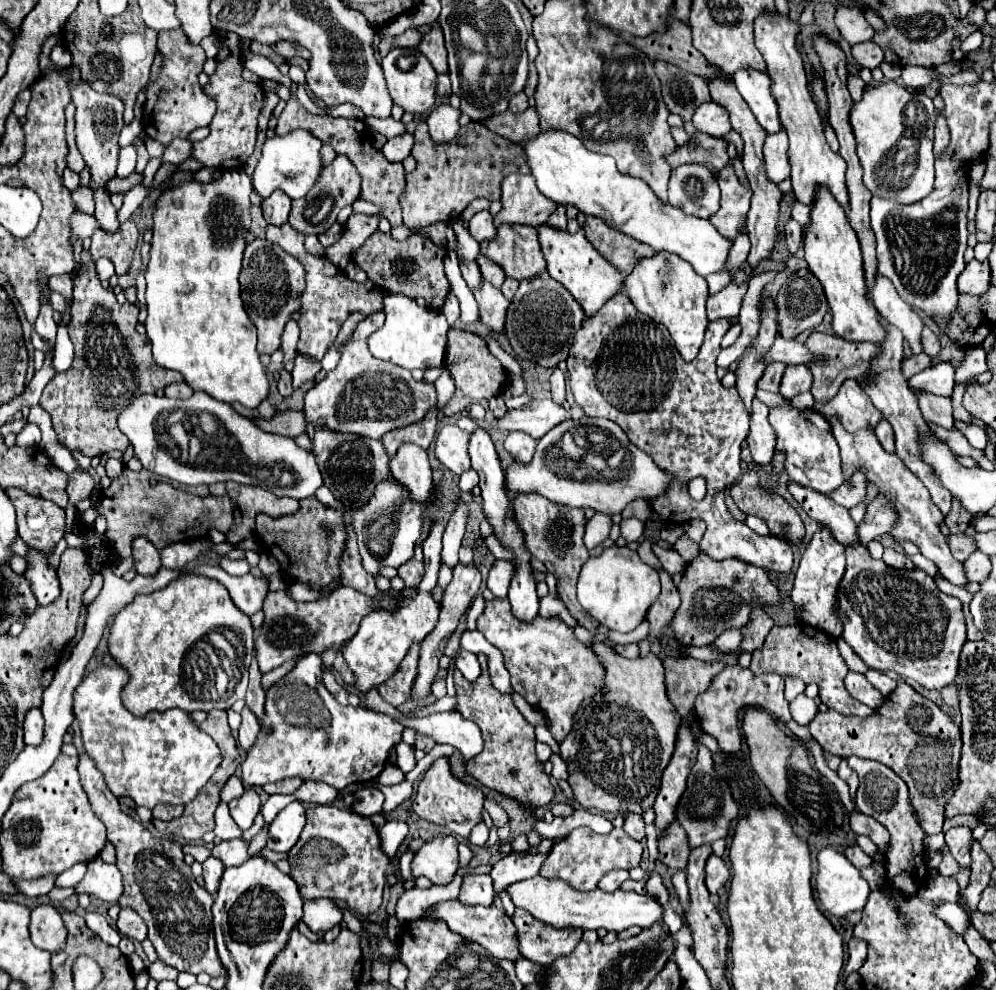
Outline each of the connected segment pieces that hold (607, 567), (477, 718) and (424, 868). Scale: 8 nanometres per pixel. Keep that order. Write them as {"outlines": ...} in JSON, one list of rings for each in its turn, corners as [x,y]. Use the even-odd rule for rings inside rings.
{"outlines":[[[[610,546],[600,556],[588,558],[578,578],[580,606],[602,626],[618,632],[632,632],[644,622],[648,608],[660,594],[658,572],[638,558],[638,552],[626,546]]],[[[478,654],[478,660],[482,664],[482,674],[476,682],[466,682],[462,678],[456,680],[456,690],[458,690],[456,712],[460,712],[464,718],[476,722],[482,728],[482,736],[486,742],[484,750],[476,758],[472,758],[464,764],[466,774],[476,778],[482,786],[488,786],[508,798],[514,798],[524,808],[534,812],[536,808],[548,806],[556,796],[554,786],[552,786],[550,778],[546,776],[542,762],[538,762],[538,758],[534,754],[534,744],[536,744],[534,728],[518,712],[512,698],[498,692],[492,686],[490,674],[488,674],[488,656]]],[[[440,836],[426,842],[412,860],[412,876],[426,876],[434,884],[450,884],[458,870],[458,840]]]]}

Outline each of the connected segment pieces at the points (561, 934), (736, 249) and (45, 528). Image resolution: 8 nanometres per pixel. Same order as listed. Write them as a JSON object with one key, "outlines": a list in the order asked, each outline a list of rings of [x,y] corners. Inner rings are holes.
{"outlines":[[[[523,909],[516,910],[512,922],[516,926],[520,954],[538,964],[552,964],[552,958],[570,954],[582,938],[582,930],[556,930],[554,926],[544,926],[544,922]]],[[[738,234],[732,248],[730,248],[730,254],[728,254],[728,262],[726,264],[742,264],[746,260],[750,252],[750,240],[748,240],[748,234]]],[[[6,490],[6,494],[12,498],[16,508],[18,532],[22,540],[31,548],[51,552],[64,534],[64,510],[54,502],[28,496],[22,490]],[[32,506],[36,512],[34,518],[30,516]]]]}

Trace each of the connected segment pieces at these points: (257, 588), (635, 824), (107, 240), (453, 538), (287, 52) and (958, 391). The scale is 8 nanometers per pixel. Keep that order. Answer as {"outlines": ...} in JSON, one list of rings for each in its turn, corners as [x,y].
{"outlines":[[[[200,564],[192,570],[194,574],[204,574],[208,578],[220,580],[230,590],[232,602],[248,616],[262,610],[262,602],[268,594],[268,578],[254,578],[252,574],[230,576],[218,564]]],[[[628,812],[626,818],[624,818],[624,830],[626,830],[634,840],[642,840],[642,838],[644,838],[644,822],[642,822],[642,816]]],[[[132,220],[122,224],[122,228],[114,234],[108,234],[104,230],[96,230],[92,234],[90,252],[92,252],[94,260],[100,260],[100,258],[112,260],[112,264],[116,266],[116,274],[122,276],[130,270],[130,262],[134,256],[138,236],[140,236],[140,232]]],[[[458,502],[446,530],[444,530],[444,538],[442,538],[442,564],[446,566],[456,566],[458,564],[458,550],[462,546],[462,538],[464,538],[464,528],[466,528],[466,516],[468,510],[464,506],[464,502]]],[[[288,41],[280,42],[280,46],[272,44],[272,50],[274,50],[274,52],[278,52],[280,56],[283,56],[286,59],[302,55],[302,58],[309,60],[311,57],[311,54],[307,49]]],[[[957,384],[954,386],[952,394],[953,416],[956,420],[970,424],[972,422],[971,415],[962,406],[962,394],[964,394],[964,386],[966,386],[966,384]]]]}

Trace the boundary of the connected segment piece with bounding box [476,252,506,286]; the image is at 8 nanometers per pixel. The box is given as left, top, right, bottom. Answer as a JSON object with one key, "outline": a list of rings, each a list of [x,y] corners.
{"outline":[[[478,252],[476,262],[478,262],[480,270],[482,270],[482,276],[484,276],[484,278],[488,278],[488,282],[492,282],[494,286],[502,286],[504,278],[506,278],[506,274],[504,274],[504,270],[502,270],[496,262],[492,262],[490,258],[486,258],[482,252]]]}

